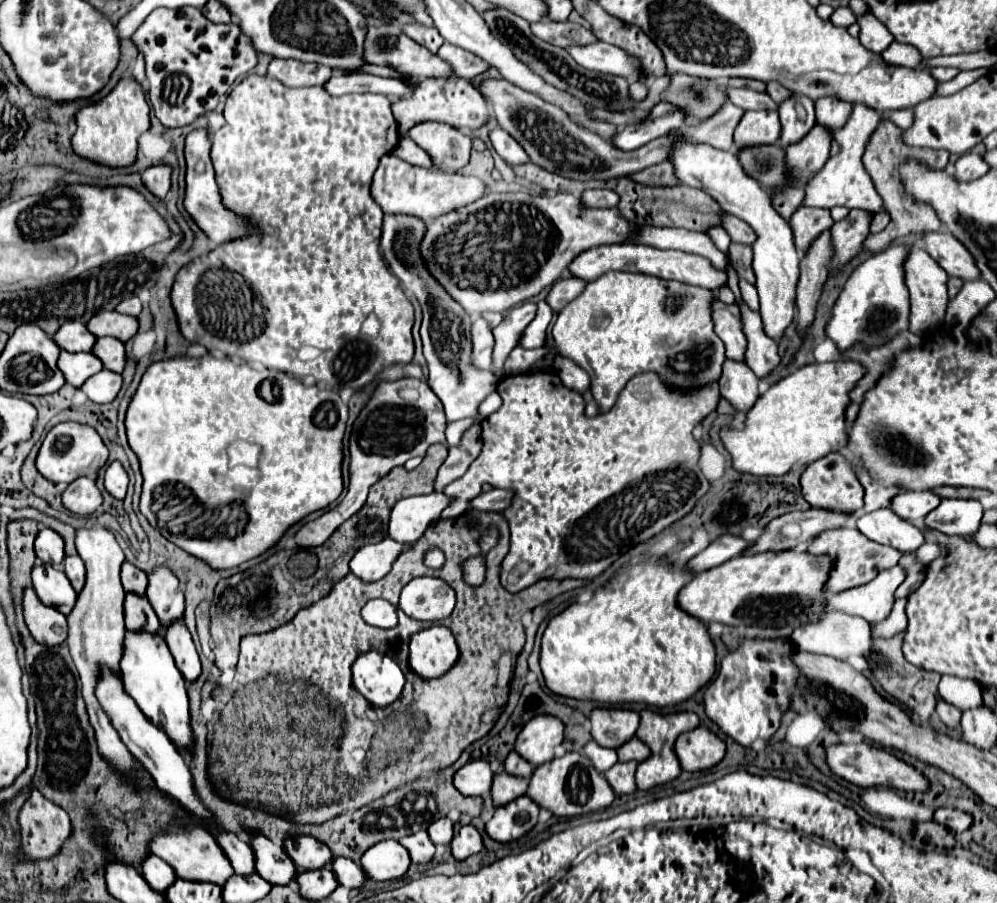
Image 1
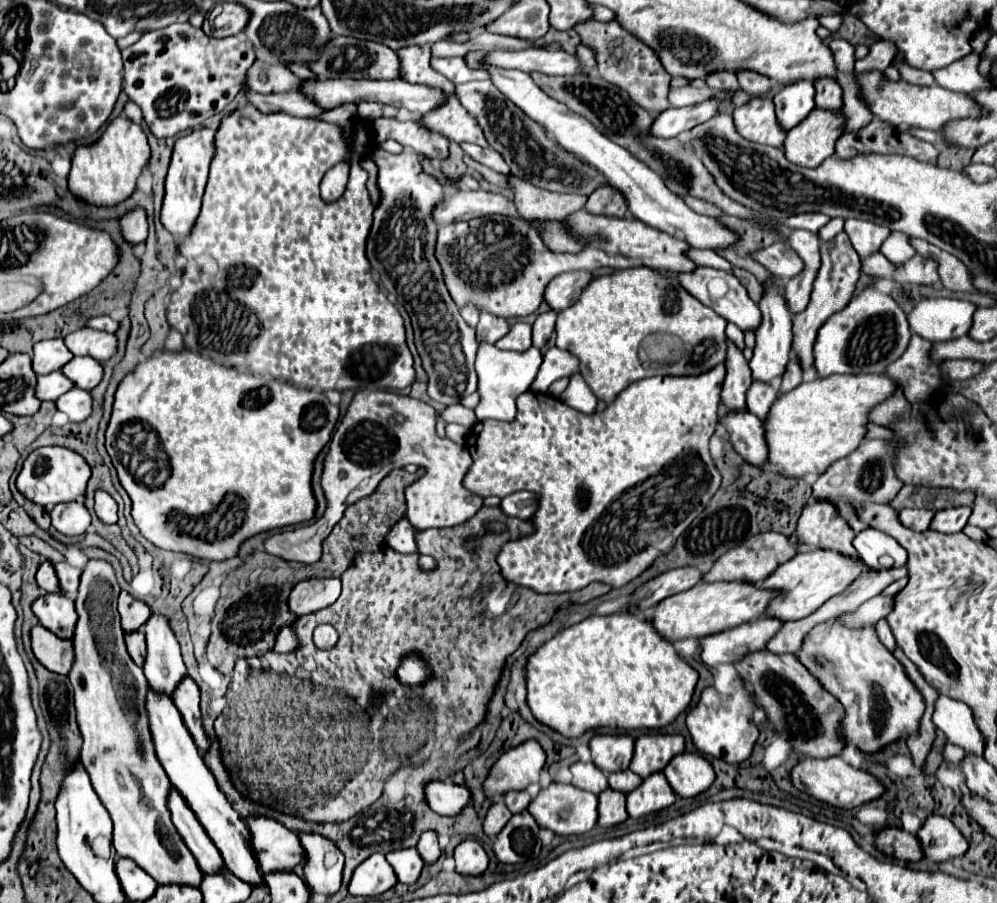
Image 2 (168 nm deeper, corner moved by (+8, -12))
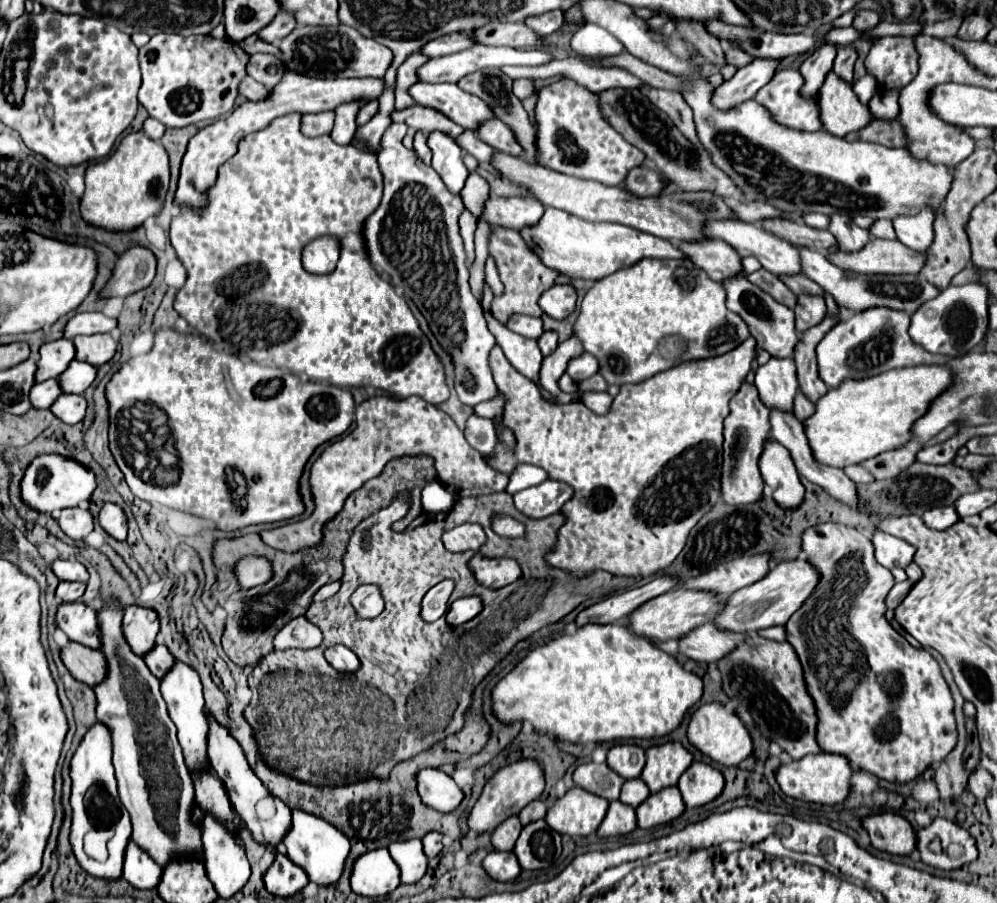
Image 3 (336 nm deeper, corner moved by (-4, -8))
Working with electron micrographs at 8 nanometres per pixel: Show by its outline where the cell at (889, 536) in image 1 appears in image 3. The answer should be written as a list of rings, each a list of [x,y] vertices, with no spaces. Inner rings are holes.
[[[876,531],[872,537],[872,543],[876,547],[876,561],[880,565],[884,565],[886,569],[892,569],[894,565],[904,569],[906,565],[910,565],[912,557],[914,557],[912,545],[908,545],[904,539],[898,539],[884,531]]]

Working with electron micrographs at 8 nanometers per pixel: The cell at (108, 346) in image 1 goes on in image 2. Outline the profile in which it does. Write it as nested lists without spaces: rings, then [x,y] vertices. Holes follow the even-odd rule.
[[[74,357],[64,365],[62,373],[68,379],[72,379],[76,387],[90,391],[102,381],[104,369],[102,369],[102,363],[96,361],[94,357]]]

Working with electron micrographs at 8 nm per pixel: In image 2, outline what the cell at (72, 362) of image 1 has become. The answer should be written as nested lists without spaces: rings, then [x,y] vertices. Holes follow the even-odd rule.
[[[56,371],[56,373],[38,377],[36,395],[40,397],[40,401],[56,401],[60,395],[70,391],[72,387],[74,387],[72,381],[68,381],[68,377],[64,377],[62,371]]]

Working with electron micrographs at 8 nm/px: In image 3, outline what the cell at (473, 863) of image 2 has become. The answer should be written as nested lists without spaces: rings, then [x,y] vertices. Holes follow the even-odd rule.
[[[492,851],[486,855],[484,859],[484,869],[486,873],[496,879],[496,881],[514,881],[518,875],[520,875],[520,865],[516,861],[516,855],[514,853],[500,853],[500,851]]]

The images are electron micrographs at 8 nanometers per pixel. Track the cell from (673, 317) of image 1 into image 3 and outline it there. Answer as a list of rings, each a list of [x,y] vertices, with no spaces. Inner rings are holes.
[[[642,259],[632,267],[620,269],[596,281],[582,299],[580,317],[574,325],[574,333],[580,337],[586,353],[598,359],[600,375],[610,385],[640,383],[682,361],[724,355],[750,337],[744,319],[726,307],[724,285],[712,281],[700,267],[686,259]],[[668,337],[678,339],[678,349],[684,347],[678,357],[666,355]]]

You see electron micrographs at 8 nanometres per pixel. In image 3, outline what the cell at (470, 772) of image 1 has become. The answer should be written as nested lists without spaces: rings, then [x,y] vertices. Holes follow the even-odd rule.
[[[420,769],[420,773],[416,773],[416,789],[424,805],[442,813],[456,809],[462,801],[462,791],[454,779],[440,769]]]

